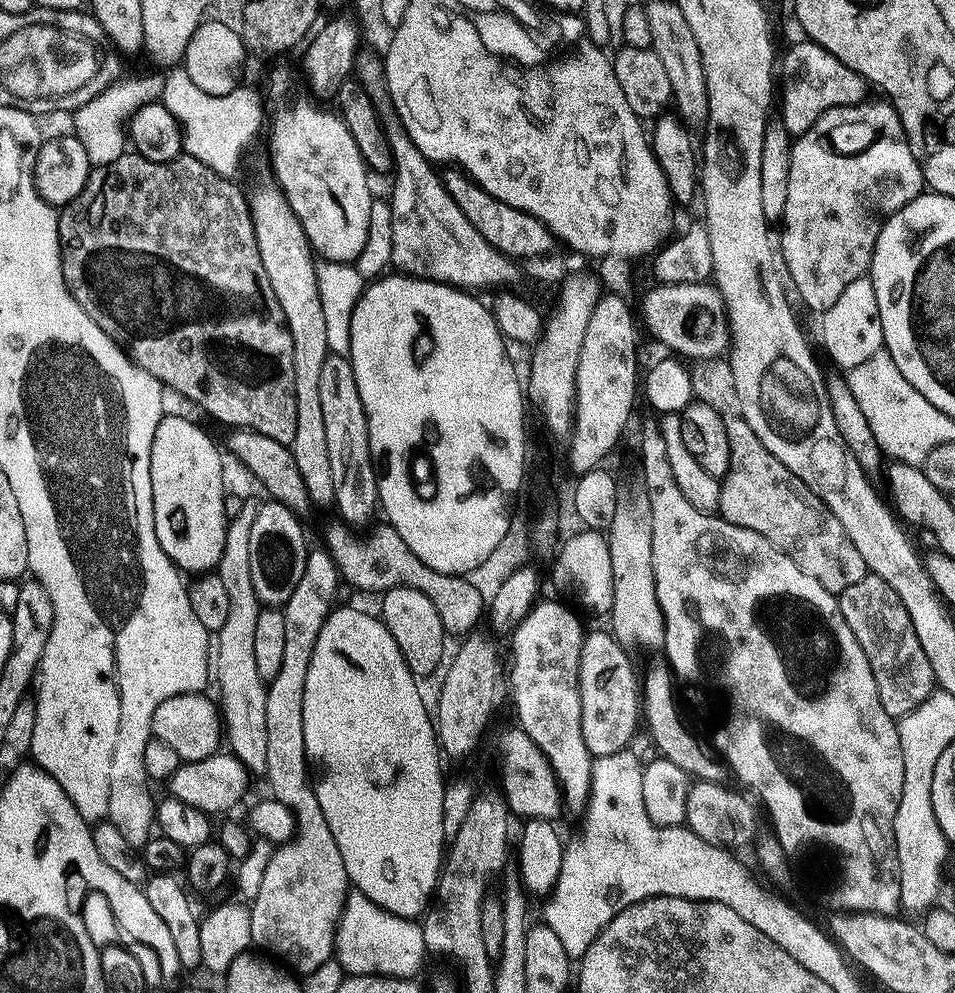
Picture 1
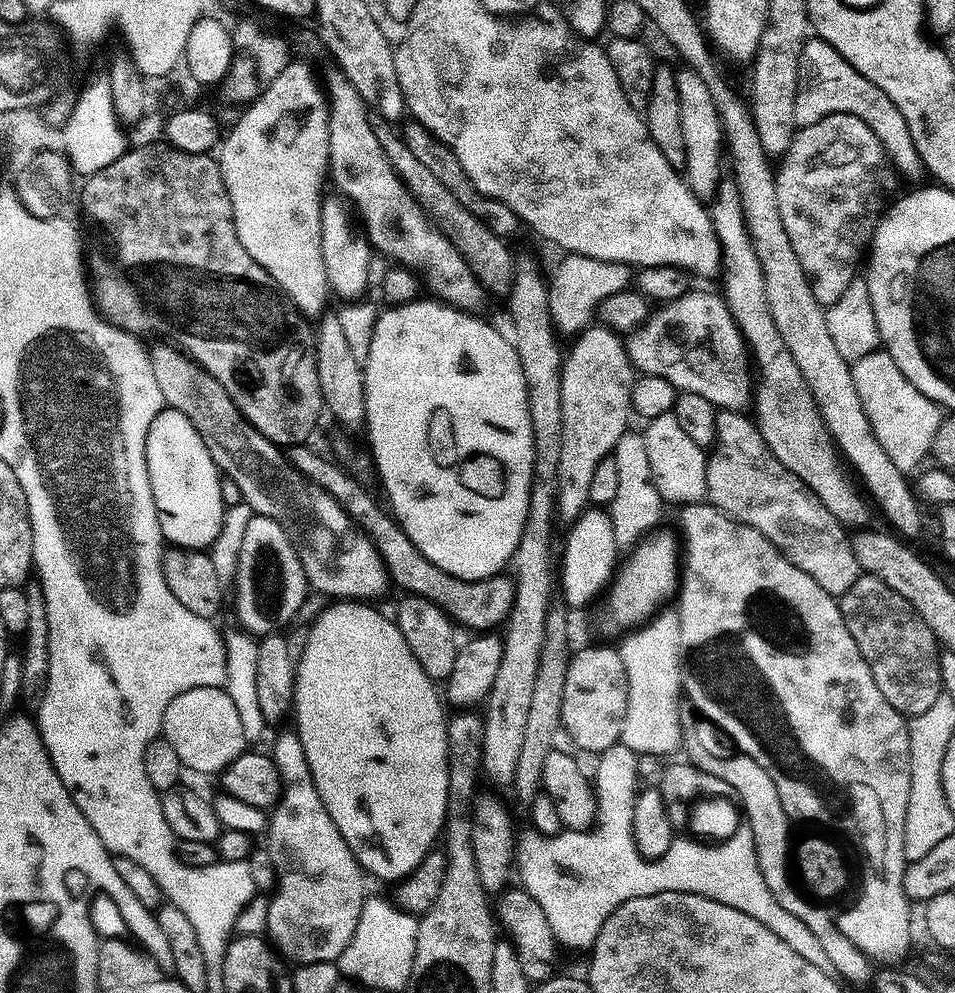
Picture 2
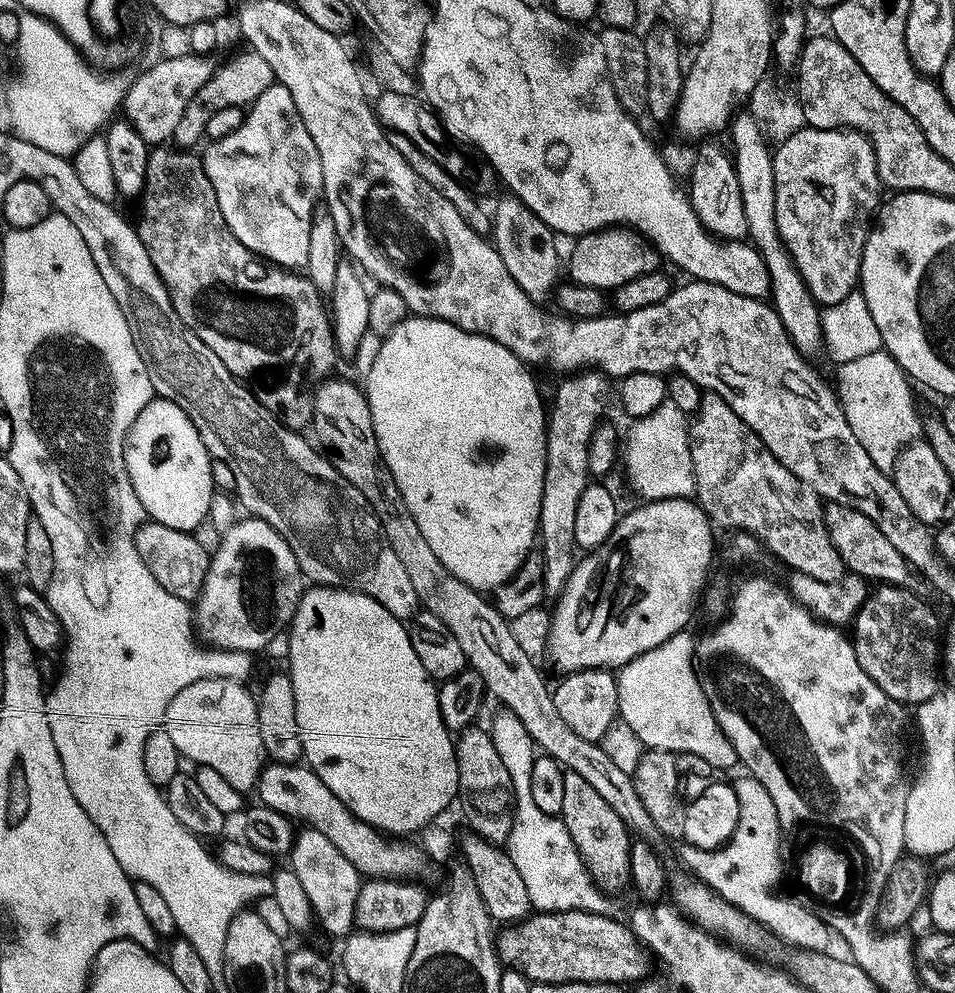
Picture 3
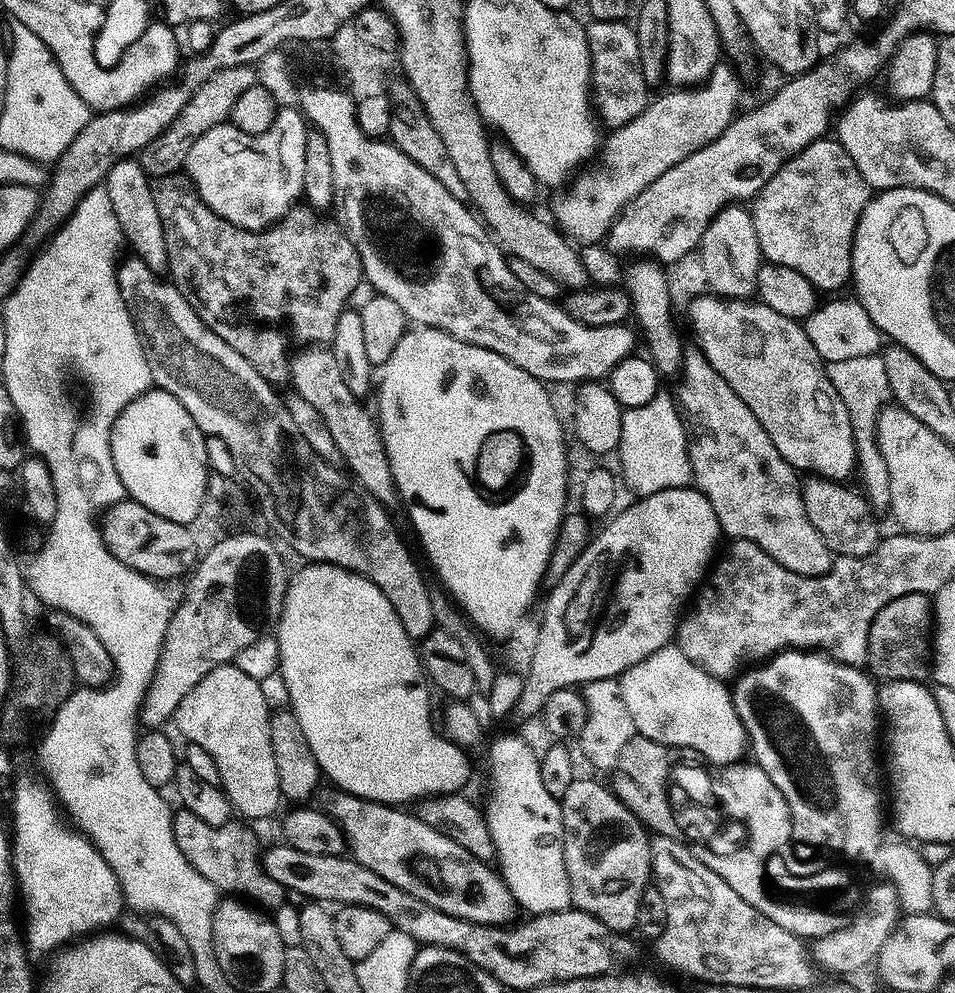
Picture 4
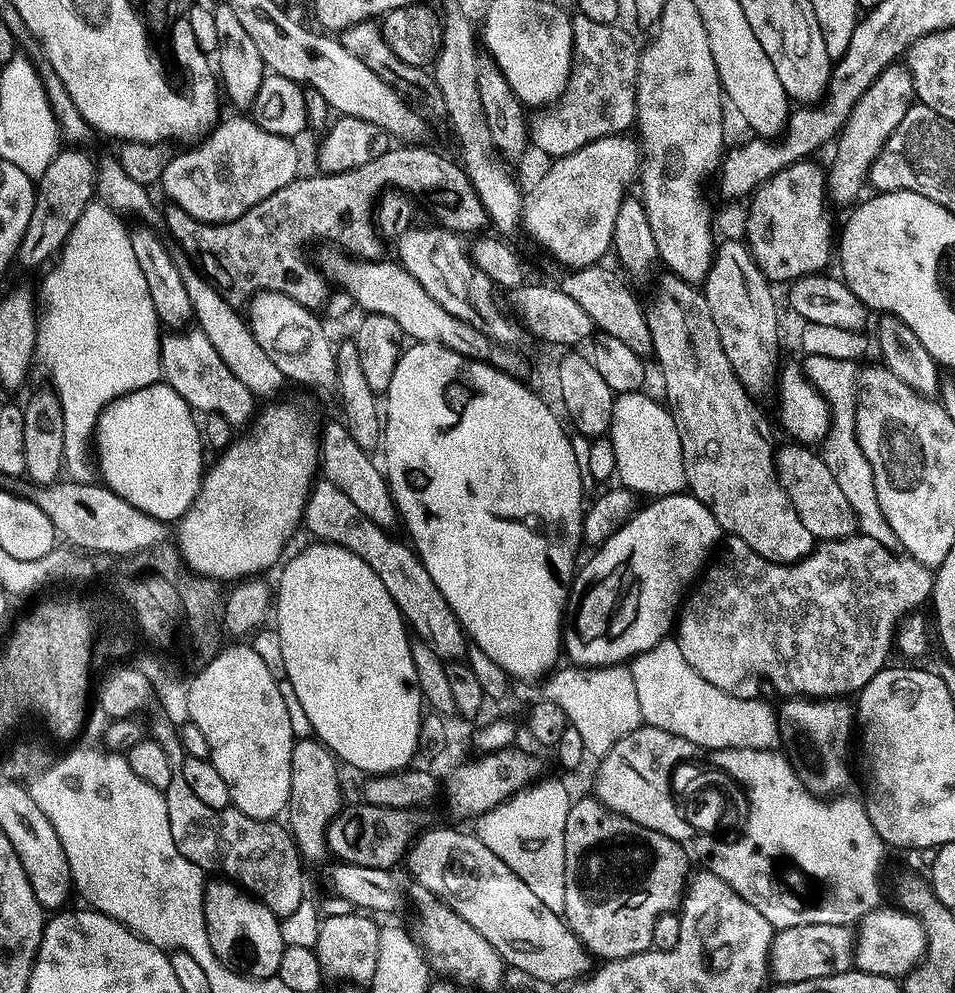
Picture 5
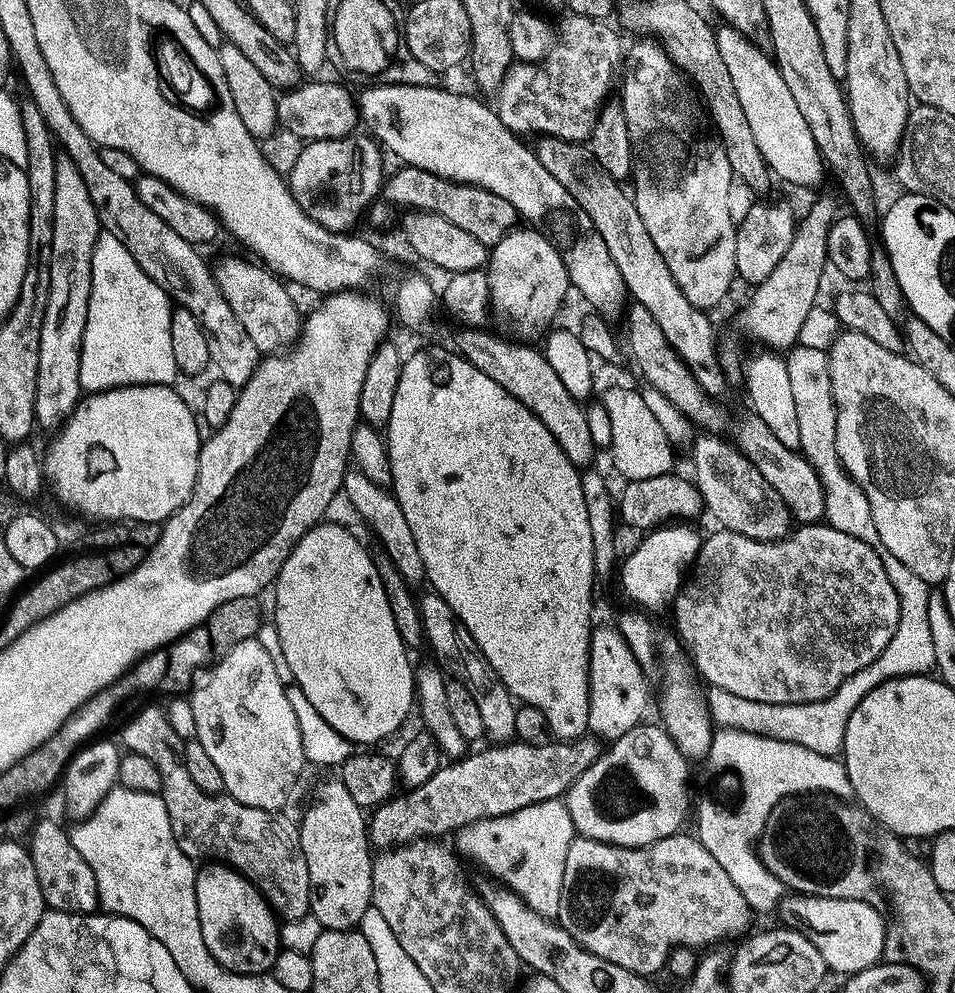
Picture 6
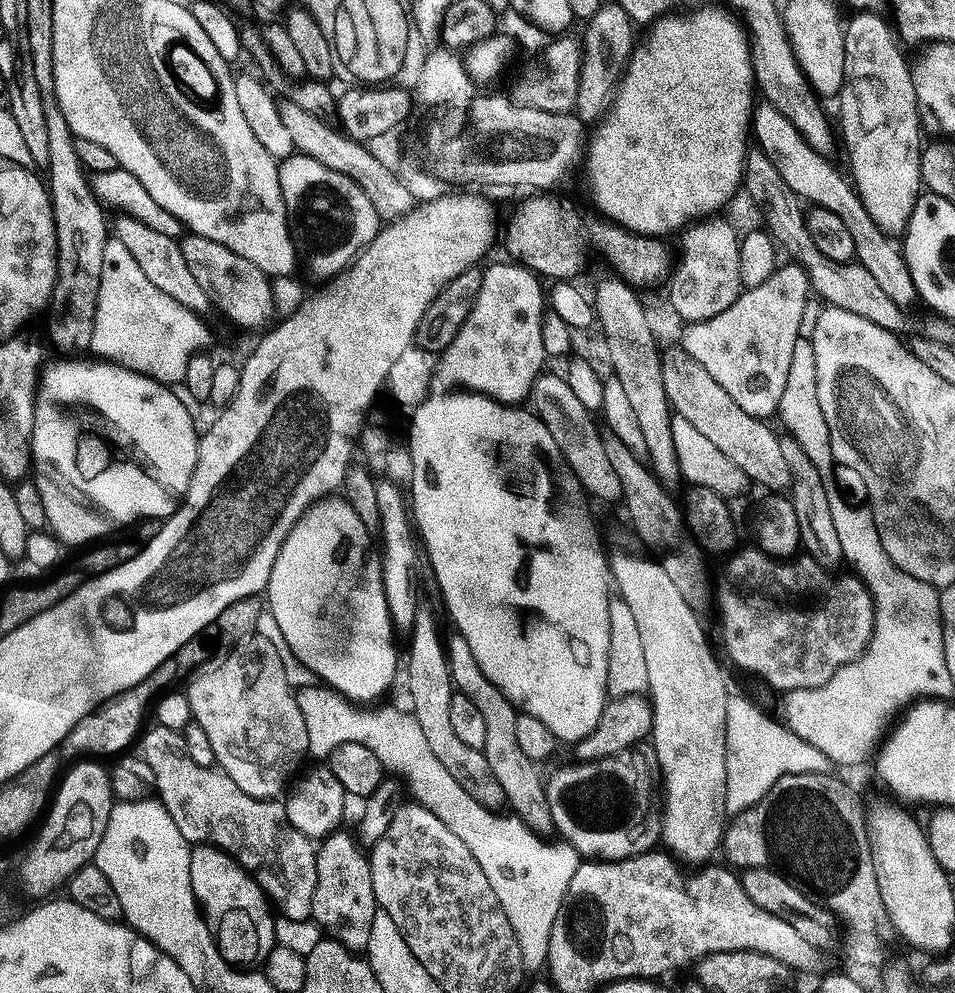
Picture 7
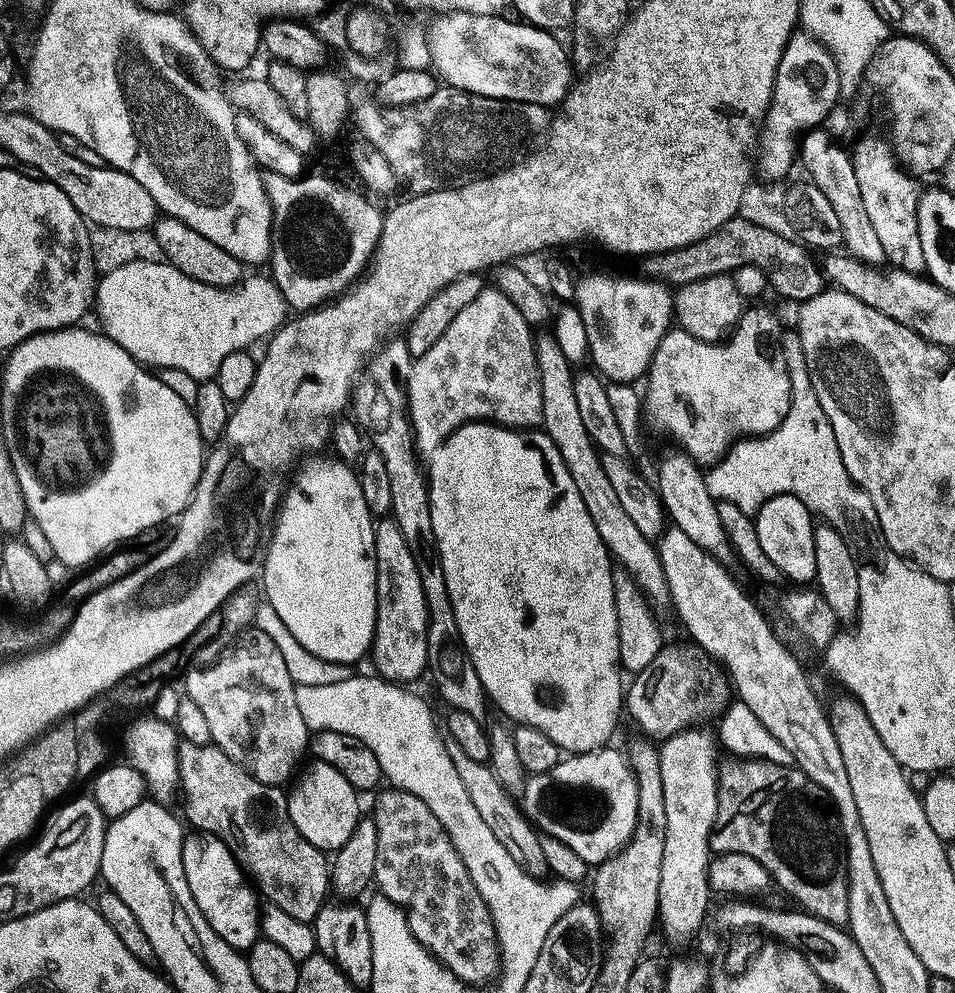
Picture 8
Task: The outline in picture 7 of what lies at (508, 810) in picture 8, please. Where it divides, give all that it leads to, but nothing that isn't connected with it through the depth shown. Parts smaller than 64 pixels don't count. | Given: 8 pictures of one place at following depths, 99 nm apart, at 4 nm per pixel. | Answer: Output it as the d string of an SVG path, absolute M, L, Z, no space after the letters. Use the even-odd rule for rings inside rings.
M422 602L418 606L418 618L410 633L412 645L408 648L408 656L406 652L408 692L413 706L410 710L421 726L422 734L425 735L434 758L453 775L454 780L462 786L462 790L466 790L483 808L498 812L507 805L505 792L500 782L496 780L483 752L463 744L463 741L455 734L451 723L451 699L455 696L456 689L452 683L446 644L443 638L442 640L440 638L439 628L435 610L428 605L428 602Z

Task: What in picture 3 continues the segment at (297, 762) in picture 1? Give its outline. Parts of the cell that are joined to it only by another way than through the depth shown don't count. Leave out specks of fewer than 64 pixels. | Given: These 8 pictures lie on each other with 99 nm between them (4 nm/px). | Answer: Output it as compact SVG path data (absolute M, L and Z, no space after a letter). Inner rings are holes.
M305 827L295 837L295 844L290 855L290 871L298 874L306 898L310 898L312 910L318 924L321 924L332 936L347 937L356 925L356 907L362 877L354 862L346 859L346 854L326 838L317 828Z

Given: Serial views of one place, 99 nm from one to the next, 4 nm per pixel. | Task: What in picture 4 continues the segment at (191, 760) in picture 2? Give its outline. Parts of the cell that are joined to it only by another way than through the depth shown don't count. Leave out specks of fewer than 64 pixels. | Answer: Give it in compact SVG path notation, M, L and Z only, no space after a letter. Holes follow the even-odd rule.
M229 666L227 668L219 668L214 670L205 680L198 682L198 686L194 686L194 690L190 690L188 697L182 702L182 706L176 711L176 718L174 721L175 727L180 727L180 732L185 736L185 741L188 744L197 744L202 746L204 750L212 758L214 762L218 762L218 774L220 775L220 783L225 792L228 794L228 800L232 804L233 809L237 813L240 812L245 816L243 819L248 820L268 820L276 811L280 808L280 791L282 791L282 785L280 783L280 774L278 768L278 758L276 757L276 751L274 750L274 742L272 741L272 717L274 715L273 709L270 707L266 694L262 692L262 686L260 681L250 678L250 674L246 674L240 668L235 666Z

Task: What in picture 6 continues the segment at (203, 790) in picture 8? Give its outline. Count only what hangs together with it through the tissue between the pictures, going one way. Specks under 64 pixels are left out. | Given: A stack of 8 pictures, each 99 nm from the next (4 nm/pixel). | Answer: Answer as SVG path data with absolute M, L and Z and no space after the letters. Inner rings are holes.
M163 707L142 709L125 726L124 744L123 747L128 752L142 754L142 758L150 758L150 762L158 766L158 772L162 774L164 805L170 814L170 826L174 830L174 838L179 842L182 854L186 854L194 862L223 862L228 867L235 868L263 894L281 921L287 922L312 915L310 870L306 867L306 854L302 854L300 826L295 819L292 821L284 812L254 810L254 806L246 806L227 794L211 796L200 790L190 778L190 770L186 770L182 741L178 734L174 734L170 718Z

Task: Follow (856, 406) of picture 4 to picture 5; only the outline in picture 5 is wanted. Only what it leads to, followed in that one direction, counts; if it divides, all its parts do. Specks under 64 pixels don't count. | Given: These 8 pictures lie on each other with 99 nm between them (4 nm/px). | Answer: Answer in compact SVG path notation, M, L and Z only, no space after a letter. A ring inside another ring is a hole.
M808 356L805 361L802 367L808 380L824 395L826 402L832 408L832 428L822 445L824 460L830 466L830 470L834 470L834 478L838 478L838 486L842 486L846 498L852 500L852 508L858 513L859 531L875 540L891 537L890 522L886 522L882 514L882 506L878 504L878 494L874 486L874 474L870 470L870 462L866 462L862 454L862 446L856 437L857 361L818 358L817 356Z

